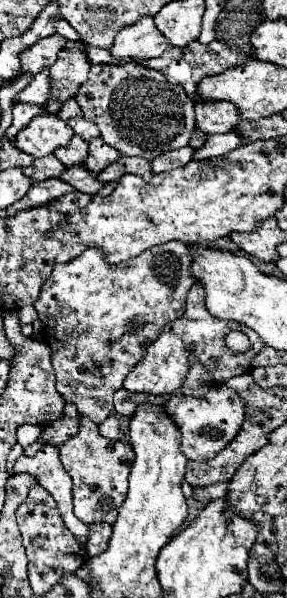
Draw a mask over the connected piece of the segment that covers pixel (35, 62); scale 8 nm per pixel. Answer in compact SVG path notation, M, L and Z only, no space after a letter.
M54 34L46 40L42 40L42 44L34 44L34 48L30 48L30 52L26 52L26 56L22 56L22 64L26 64L26 68L22 68L24 72L32 72L38 74L42 68L52 66L58 58L58 44L62 44L62 36Z

